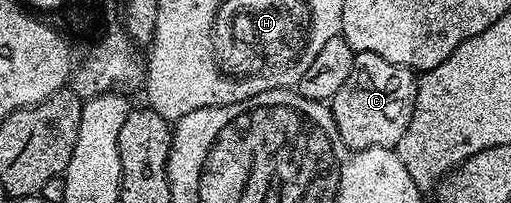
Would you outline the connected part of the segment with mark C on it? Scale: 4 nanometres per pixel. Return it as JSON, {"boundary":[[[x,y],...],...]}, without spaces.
{"boundary":[[[377,52],[356,53],[349,80],[345,80],[345,84],[341,84],[329,99],[331,115],[341,132],[341,140],[345,140],[351,150],[398,147],[401,136],[405,136],[405,128],[409,128],[418,87],[416,71],[409,67],[393,64],[385,60],[385,56],[377,56]]]}

